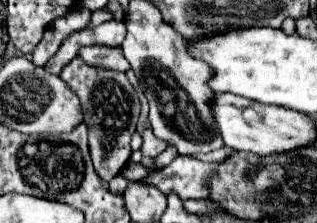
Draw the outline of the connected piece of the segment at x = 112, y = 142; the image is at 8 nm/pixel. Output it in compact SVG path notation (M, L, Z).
M76 56L64 70L62 80L76 92L84 112L84 124L88 126L90 154L94 162L94 170L106 182L110 182L130 160L132 148L130 138L136 130L136 122L140 116L140 100L126 74L116 70L106 70L100 66L86 64L80 56Z

